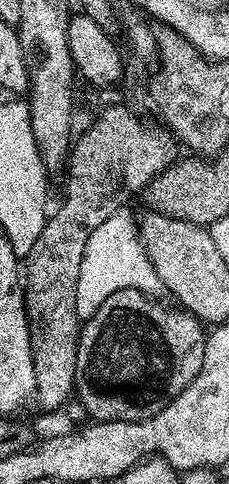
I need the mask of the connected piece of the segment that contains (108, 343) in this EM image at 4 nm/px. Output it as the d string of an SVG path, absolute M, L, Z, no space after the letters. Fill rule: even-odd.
M134 289L118 290L106 298L106 302L102 303L96 313L92 317L83 321L82 327L78 332L76 341L76 387L75 395L80 395L80 400L84 403L84 408L89 412L93 421L98 420L125 420L126 422L134 422L135 420L145 420L154 414L158 414L158 410L162 410L172 401L175 396L182 394L182 390L186 390L186 386L198 374L198 370L202 370L202 354L204 353L204 342L206 339L205 327L201 321L195 316L183 310L175 310L171 312L164 304L159 304L156 298L153 298L147 292L139 292Z

